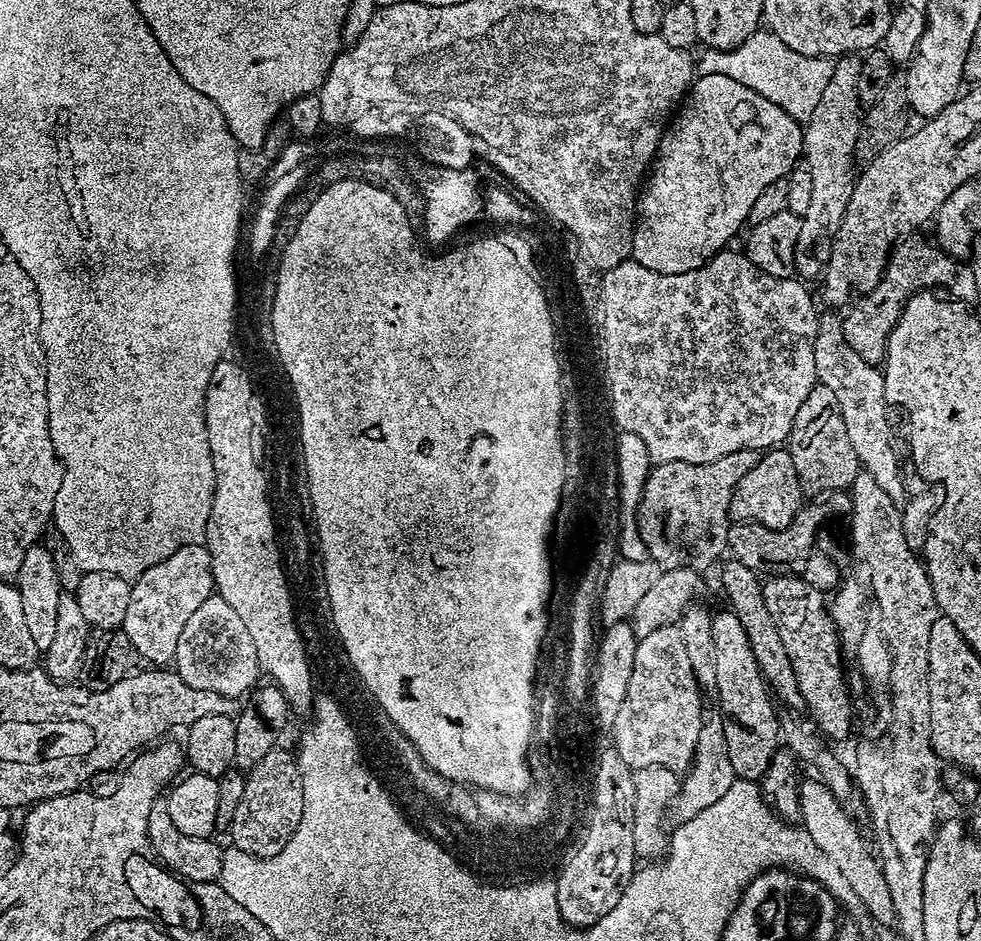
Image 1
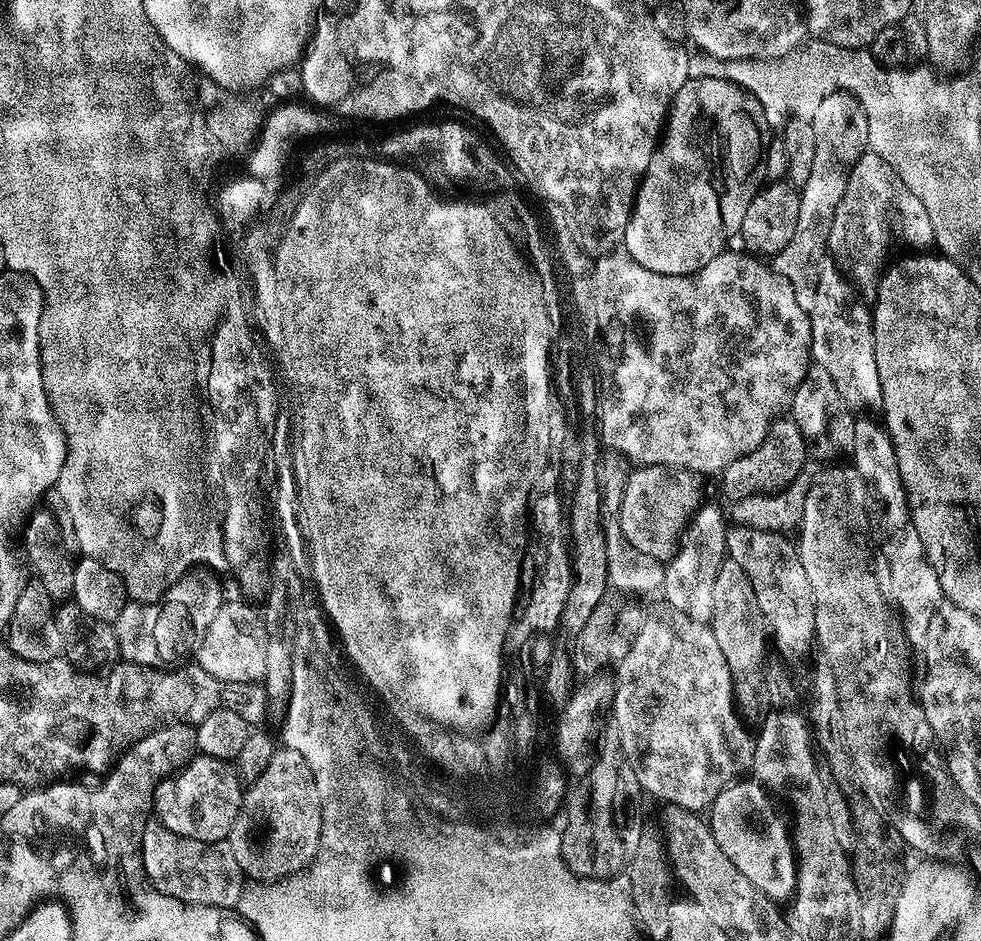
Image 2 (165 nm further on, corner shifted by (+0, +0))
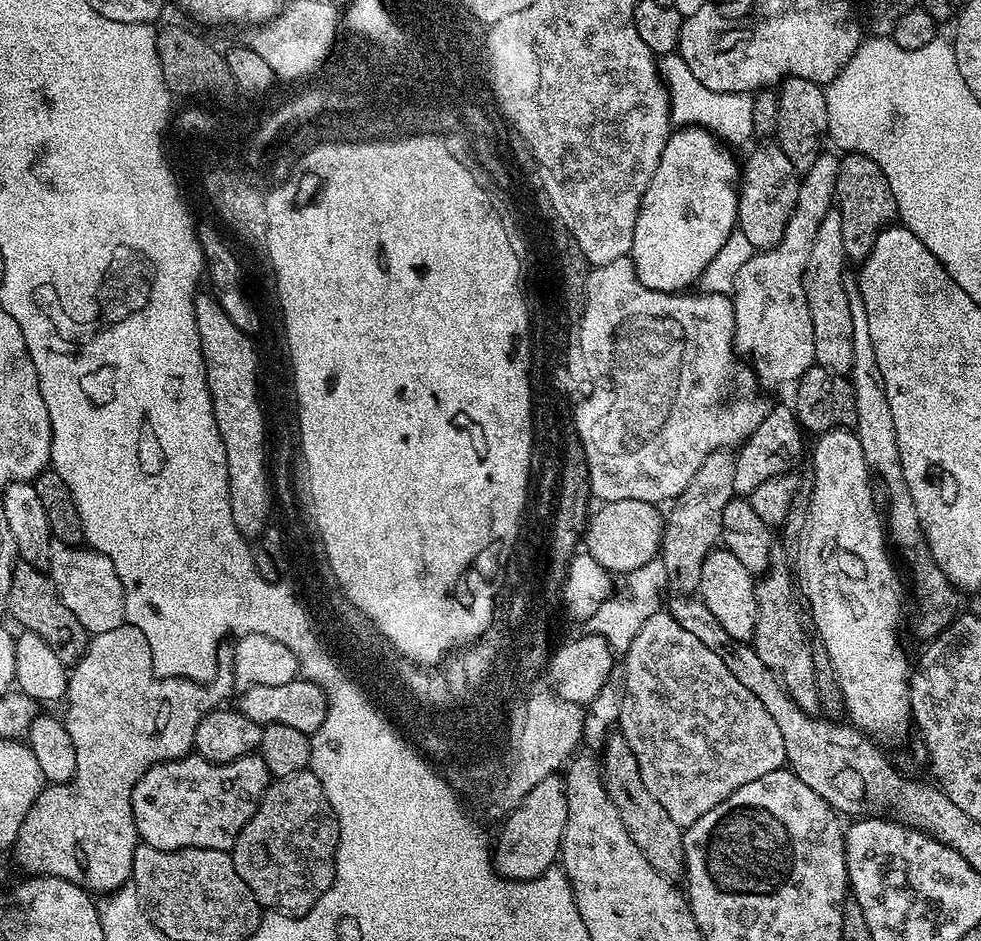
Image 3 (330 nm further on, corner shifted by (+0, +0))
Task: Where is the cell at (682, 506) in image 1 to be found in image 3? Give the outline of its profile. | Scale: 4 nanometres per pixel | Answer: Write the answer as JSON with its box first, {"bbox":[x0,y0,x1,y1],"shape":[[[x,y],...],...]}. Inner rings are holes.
{"bbox":[583,498,664,574],"shape":[[[626,498],[609,500],[599,506],[601,508],[597,512],[595,509],[591,513],[583,538],[586,551],[598,562],[598,566],[613,574],[627,574],[657,559],[664,535],[664,520],[657,505]]]}

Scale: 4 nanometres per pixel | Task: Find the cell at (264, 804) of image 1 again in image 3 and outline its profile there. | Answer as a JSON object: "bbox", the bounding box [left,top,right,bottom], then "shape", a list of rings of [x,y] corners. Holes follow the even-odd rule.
{"bbox":[231,770,340,916],"shape":[[[310,770],[298,772],[290,777],[273,779],[258,810],[246,822],[238,834],[236,845],[231,848],[234,870],[242,877],[242,882],[250,886],[254,898],[261,909],[278,912],[282,916],[303,916],[311,910],[330,890],[336,877],[336,851],[340,841],[340,823],[322,790],[322,782]]]}

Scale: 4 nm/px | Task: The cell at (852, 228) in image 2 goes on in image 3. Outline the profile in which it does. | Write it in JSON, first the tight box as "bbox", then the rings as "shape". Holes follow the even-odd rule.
{"bbox":[834,152,897,262],"shape":[[[849,152],[841,155],[839,162],[834,208],[842,216],[842,246],[846,246],[849,261],[863,262],[880,229],[889,227],[897,219],[896,203],[882,170],[870,157]]]}

